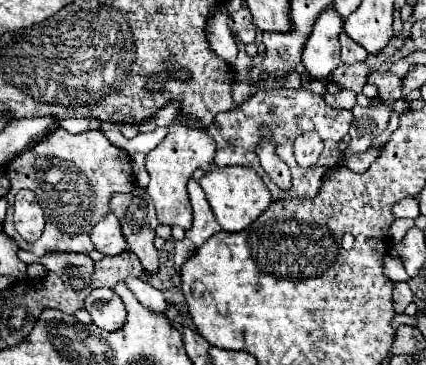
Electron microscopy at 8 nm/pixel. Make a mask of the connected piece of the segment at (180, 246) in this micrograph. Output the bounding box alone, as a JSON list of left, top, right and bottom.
[173,237,195,271]

